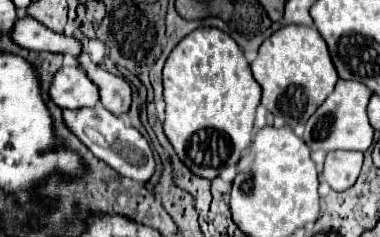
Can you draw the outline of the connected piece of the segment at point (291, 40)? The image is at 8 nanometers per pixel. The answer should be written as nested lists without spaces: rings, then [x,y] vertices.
[[[283,26],[271,34],[259,48],[259,56],[251,62],[253,78],[263,88],[261,104],[281,116],[287,126],[307,122],[309,116],[325,102],[327,94],[337,84],[337,70],[329,58],[329,48],[317,28],[307,26]]]

